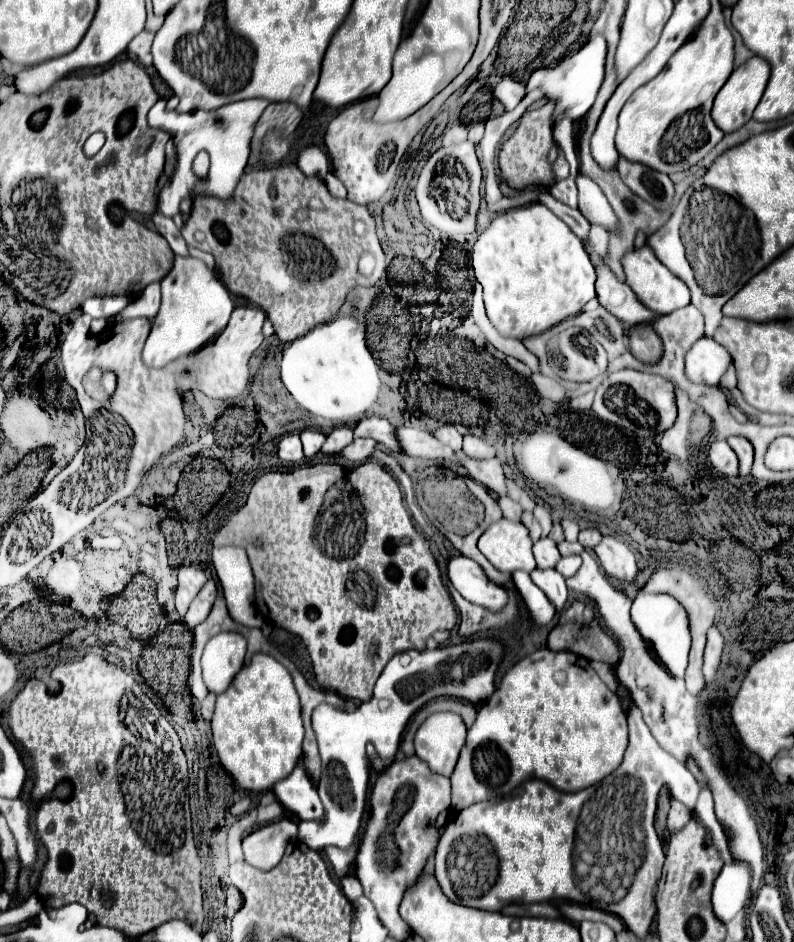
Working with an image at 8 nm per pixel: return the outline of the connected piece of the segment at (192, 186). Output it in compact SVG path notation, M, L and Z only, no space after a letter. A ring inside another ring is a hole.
M160 98L150 114L148 114L148 124L152 128L164 130L174 138L176 146L176 170L168 184L160 190L158 198L158 212L164 216L174 216L178 214L180 202L186 198L196 196L214 196L220 200L230 200L234 196L234 190L244 174L244 168L248 164L250 156L250 140L252 140L252 128L256 120L260 118L260 112L268 106L268 100L264 98L250 98L250 100L240 100L232 102L226 106L220 106L218 110L194 110L188 114L180 114L176 110L167 110L166 100ZM200 150L208 150L210 154L210 172L206 180L198 180L192 172L192 160Z

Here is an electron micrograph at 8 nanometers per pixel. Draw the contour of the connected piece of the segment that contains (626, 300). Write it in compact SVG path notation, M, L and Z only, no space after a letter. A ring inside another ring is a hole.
M590 250L588 254L596 270L596 296L610 314L628 322L630 326L644 324L656 318L656 314L648 310L644 304L640 304L634 292L616 278L616 274L608 268L608 264L602 260L600 254L596 254L594 250Z

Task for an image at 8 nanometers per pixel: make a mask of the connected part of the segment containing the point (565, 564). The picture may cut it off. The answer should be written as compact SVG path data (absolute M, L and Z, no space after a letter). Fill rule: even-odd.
M562 556L560 562L556 564L556 570L558 570L564 578L568 578L568 576L572 576L572 574L580 568L580 564L582 564L582 558L580 558L580 556Z

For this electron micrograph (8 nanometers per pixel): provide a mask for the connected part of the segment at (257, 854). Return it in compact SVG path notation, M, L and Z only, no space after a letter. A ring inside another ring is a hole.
M280 818L272 824L254 830L242 842L248 864L260 870L274 868L282 860L290 838L294 838L296 834L298 834L298 824L288 818Z

